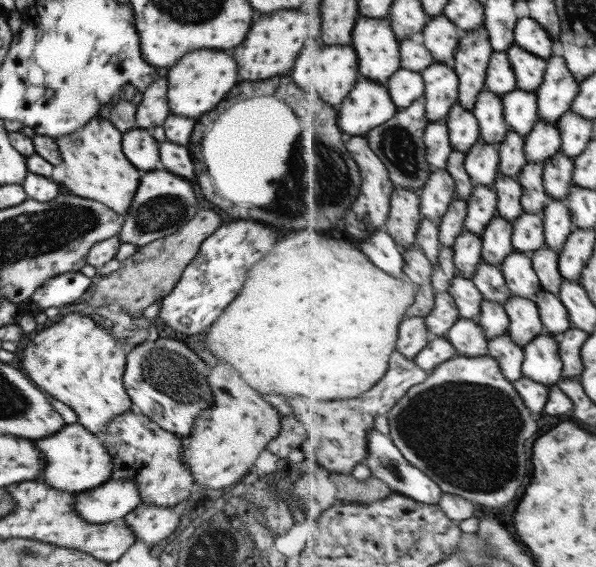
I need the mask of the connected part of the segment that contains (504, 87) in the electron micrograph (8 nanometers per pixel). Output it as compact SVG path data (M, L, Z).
M507 51L495 52L489 66L486 89L494 91L499 97L518 89L518 79Z

